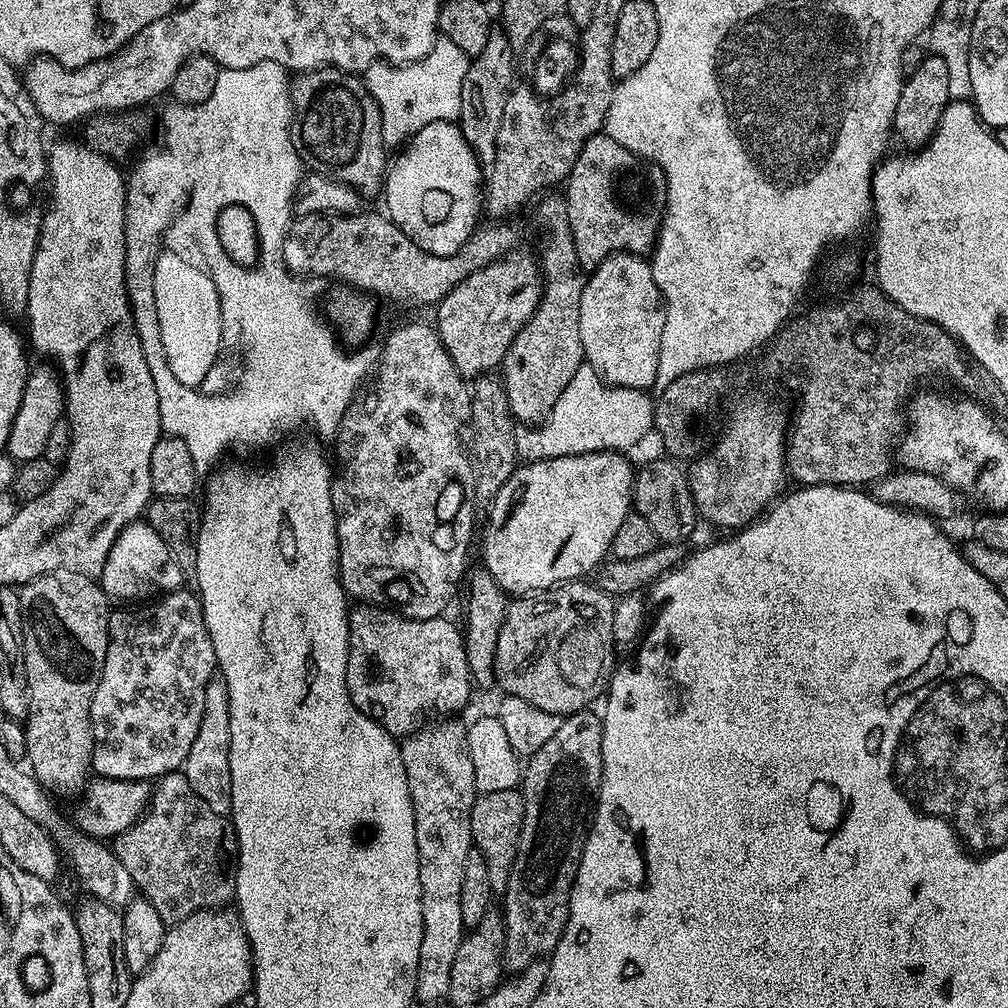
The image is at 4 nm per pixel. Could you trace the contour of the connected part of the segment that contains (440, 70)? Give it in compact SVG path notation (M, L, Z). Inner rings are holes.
M440 38L426 54L424 60L416 60L410 67L400 66L388 70L384 76L384 93L379 93L380 121L385 137L401 142L412 139L418 130L439 120L455 121L462 106L462 82L468 73L470 57L454 42Z

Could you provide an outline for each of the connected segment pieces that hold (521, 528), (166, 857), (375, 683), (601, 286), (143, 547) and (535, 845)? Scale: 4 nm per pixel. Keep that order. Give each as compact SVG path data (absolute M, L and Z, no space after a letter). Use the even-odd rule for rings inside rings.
M619 451L578 452L572 456L550 457L548 460L533 460L524 462L516 469L498 490L498 494L491 500L492 513L488 516L488 529L484 532L484 562L483 567L498 582L498 586L508 594L535 594L546 588L555 588L557 584L563 584L569 580L578 580L595 573L596 569L604 563L606 557L612 551L614 534L618 526L622 526L622 518L626 518L632 503L632 482L634 479L634 464L624 457Z
M183 771L168 772L155 781L148 811L131 824L121 836L115 837L114 851L130 874L133 885L142 891L143 899L149 900L158 910L165 925L182 922L190 914L205 908L224 908L233 899L236 890L234 865L236 862L236 832L228 816L214 814L185 778Z
M364 602L348 614L348 669L346 682L354 706L370 719L377 720L390 735L403 738L413 731L416 715L423 708L437 708L440 714L456 714L468 704L474 681L468 671L461 629L445 618L413 620L411 615L399 616L388 606L373 606Z
M617 252L615 256L608 256L599 266L591 269L590 275L584 281L582 290L582 302L578 314L578 334L582 338L582 350L586 364L593 368L607 385L614 388L638 388L651 389L656 383L658 374L658 354L662 346L662 326L664 325L664 302L660 294L660 288L654 282L652 265L643 255L630 252Z
M133 522L118 534L98 583L104 589L105 596L113 601L140 602L153 594L177 591L181 587L180 580L180 567L170 554L166 542L162 542L162 538L147 522Z
M592 710L565 716L554 738L523 765L524 825L508 890L502 896L504 962L513 973L547 957L564 933L574 878L602 782L603 725L603 719Z

